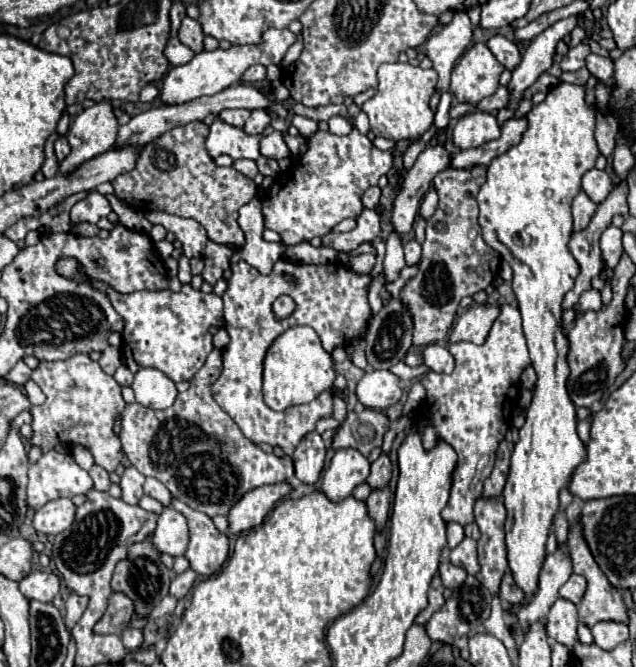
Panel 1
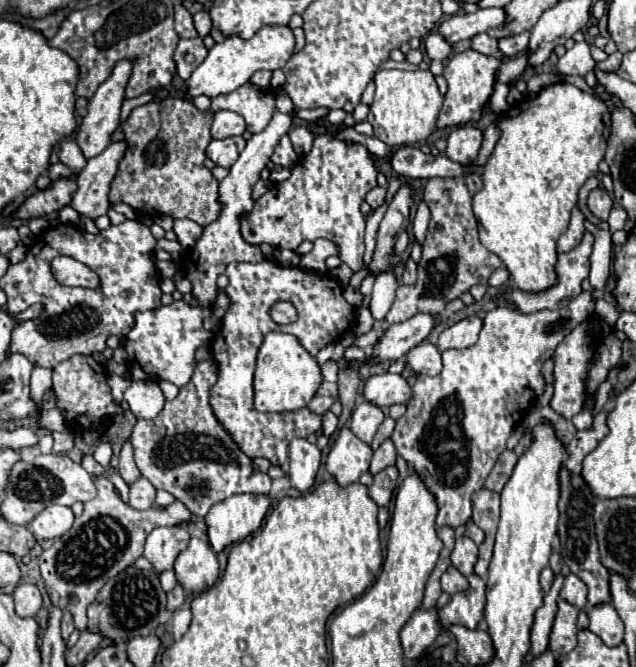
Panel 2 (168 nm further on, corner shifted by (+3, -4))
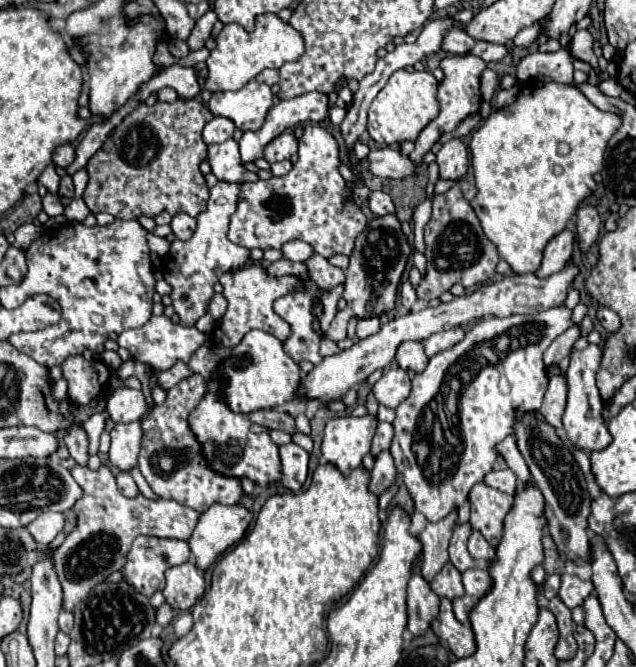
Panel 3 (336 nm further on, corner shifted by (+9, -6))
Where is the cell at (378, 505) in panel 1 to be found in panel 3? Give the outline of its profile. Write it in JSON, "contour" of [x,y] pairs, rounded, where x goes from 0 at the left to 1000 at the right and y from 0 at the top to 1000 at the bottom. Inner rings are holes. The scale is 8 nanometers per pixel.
{"contour":[[[599,676],[590,688],[590,700],[583,706],[583,724],[580,724],[580,736],[590,742],[599,742],[608,730],[615,730],[621,724],[621,697],[618,697],[618,685],[612,676]]]}

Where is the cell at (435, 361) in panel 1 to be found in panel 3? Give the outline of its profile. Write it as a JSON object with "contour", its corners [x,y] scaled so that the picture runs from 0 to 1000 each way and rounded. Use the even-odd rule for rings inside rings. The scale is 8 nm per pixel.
{"contour":[[[637,511],[637,514],[627,517],[627,523],[621,529],[621,541],[637,556],[662,559],[675,538],[671,538],[671,532],[665,526],[665,514],[659,514],[659,511]]]}

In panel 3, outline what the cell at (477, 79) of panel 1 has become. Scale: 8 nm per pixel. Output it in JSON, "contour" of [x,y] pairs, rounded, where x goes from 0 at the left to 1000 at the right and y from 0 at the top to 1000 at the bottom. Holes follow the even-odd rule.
{"contour":[[[706,82],[693,91],[693,103],[700,109],[697,124],[690,127],[690,157],[693,157],[693,169],[659,199],[656,211],[653,211],[653,223],[643,229],[643,238],[649,244],[662,244],[665,235],[678,226],[678,220],[684,217],[684,211],[693,205],[693,199],[706,199],[712,196],[731,175],[744,172],[753,166],[756,160],[756,139],[753,139],[753,118],[756,118],[756,106],[763,103],[763,91],[747,85],[747,82]]]}

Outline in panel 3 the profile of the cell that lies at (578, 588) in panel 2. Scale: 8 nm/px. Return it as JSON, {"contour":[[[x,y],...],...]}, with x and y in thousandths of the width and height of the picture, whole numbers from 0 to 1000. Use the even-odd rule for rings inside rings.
{"contour":[[[882,862],[882,883],[879,883],[879,898],[895,910],[907,910],[917,907],[917,901],[929,892],[932,886],[932,874],[929,871],[917,871],[904,862]]]}

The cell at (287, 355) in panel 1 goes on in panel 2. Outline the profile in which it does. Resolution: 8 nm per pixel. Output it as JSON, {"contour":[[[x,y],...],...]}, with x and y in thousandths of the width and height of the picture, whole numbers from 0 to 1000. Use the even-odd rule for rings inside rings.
{"contour":[[[426,496],[417,502],[404,532],[401,556],[401,613],[417,619],[467,616],[483,610],[508,574],[505,550],[492,532],[470,514],[464,502]]]}

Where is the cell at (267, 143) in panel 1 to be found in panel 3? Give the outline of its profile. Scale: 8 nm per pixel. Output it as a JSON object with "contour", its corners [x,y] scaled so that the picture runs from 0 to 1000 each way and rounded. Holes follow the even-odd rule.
{"contour":[[[448,196],[442,199],[439,205],[432,205],[420,220],[417,220],[417,229],[414,229],[414,238],[420,244],[432,244],[432,241],[448,241],[454,238],[461,229],[467,229],[467,208],[458,196]]]}

